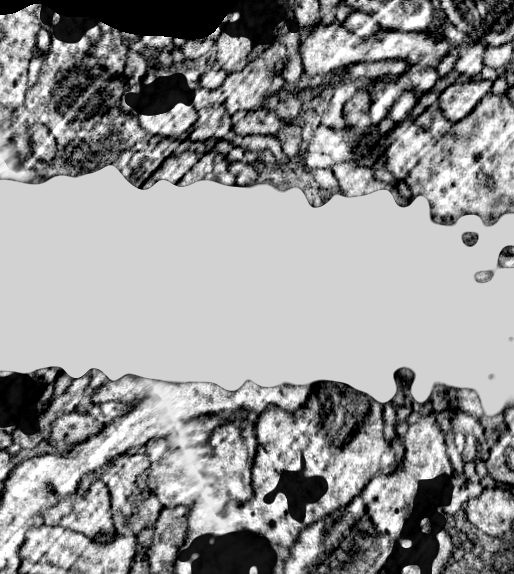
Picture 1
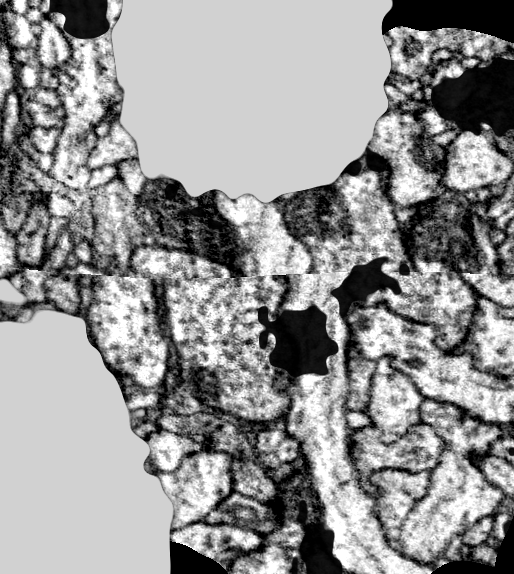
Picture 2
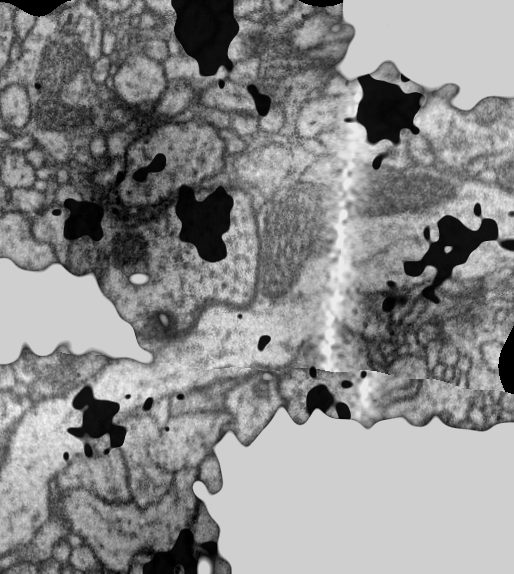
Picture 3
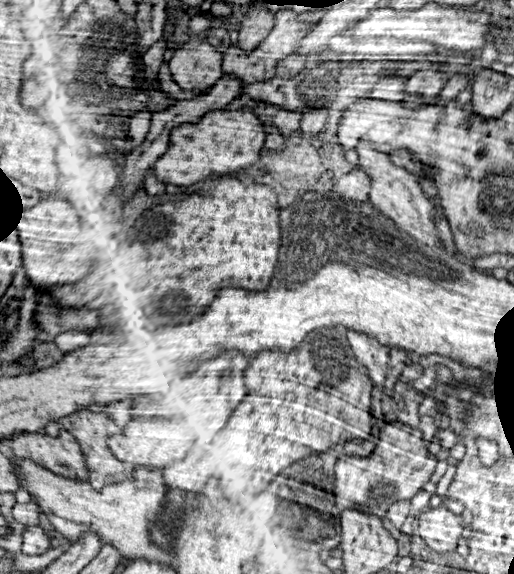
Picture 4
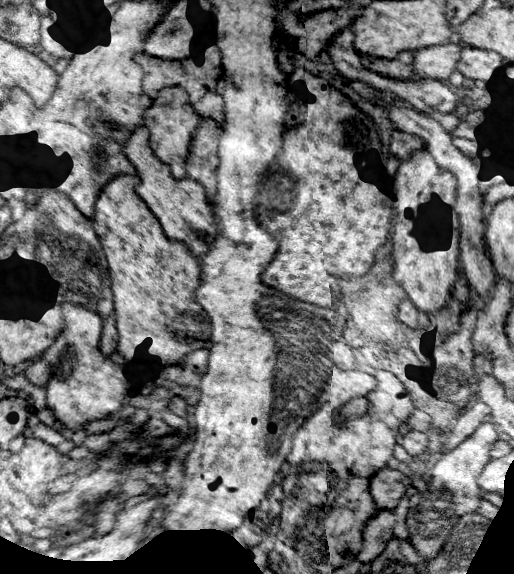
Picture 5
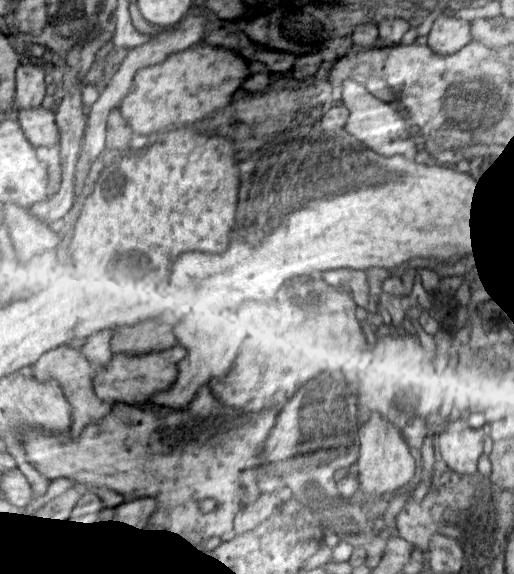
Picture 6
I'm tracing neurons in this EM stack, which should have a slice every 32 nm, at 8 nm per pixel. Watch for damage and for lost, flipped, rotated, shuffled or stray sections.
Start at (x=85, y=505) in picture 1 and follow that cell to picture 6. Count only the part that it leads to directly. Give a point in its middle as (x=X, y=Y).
(x=20, y=404)

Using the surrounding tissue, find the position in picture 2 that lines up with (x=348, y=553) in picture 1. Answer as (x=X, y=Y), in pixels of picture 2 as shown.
(x=448, y=236)

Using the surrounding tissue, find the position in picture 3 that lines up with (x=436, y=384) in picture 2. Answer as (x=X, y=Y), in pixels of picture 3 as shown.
(x=214, y=475)

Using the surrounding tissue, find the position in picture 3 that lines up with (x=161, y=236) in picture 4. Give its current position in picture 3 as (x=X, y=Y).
(x=136, y=260)

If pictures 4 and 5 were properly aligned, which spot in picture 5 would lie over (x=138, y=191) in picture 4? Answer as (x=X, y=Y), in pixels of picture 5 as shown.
(x=401, y=127)

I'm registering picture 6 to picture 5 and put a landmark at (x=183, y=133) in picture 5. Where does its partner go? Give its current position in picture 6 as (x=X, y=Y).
(x=137, y=362)

